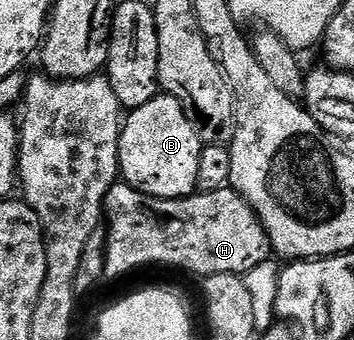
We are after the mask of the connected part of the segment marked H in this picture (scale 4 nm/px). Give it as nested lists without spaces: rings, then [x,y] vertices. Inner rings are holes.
[[[116,182],[108,190],[104,205],[104,227],[106,230],[106,276],[122,276],[133,268],[145,264],[175,264],[186,272],[195,272],[198,278],[216,274],[242,276],[260,262],[271,259],[270,239],[252,210],[250,203],[233,188],[227,186],[205,194],[186,196],[182,200],[161,200],[144,194],[125,182]]]

